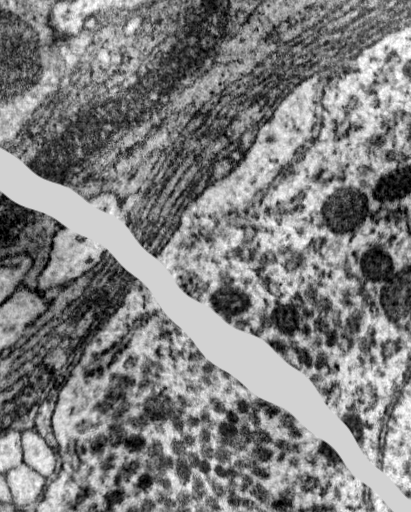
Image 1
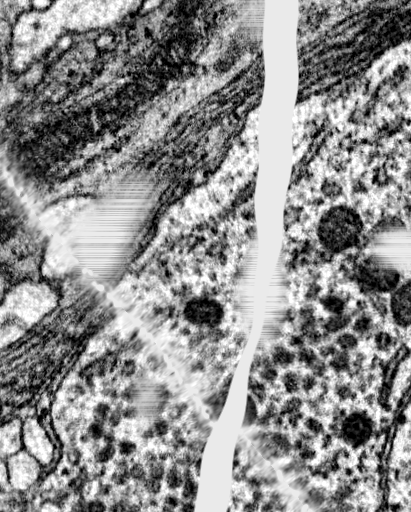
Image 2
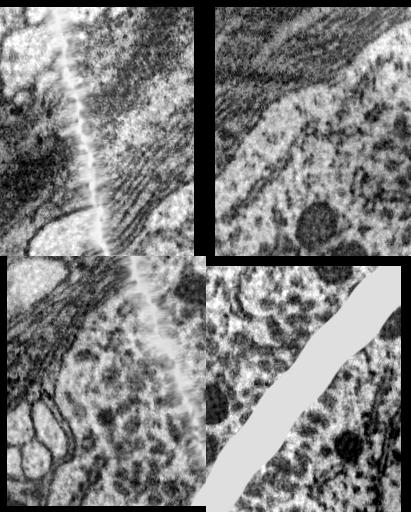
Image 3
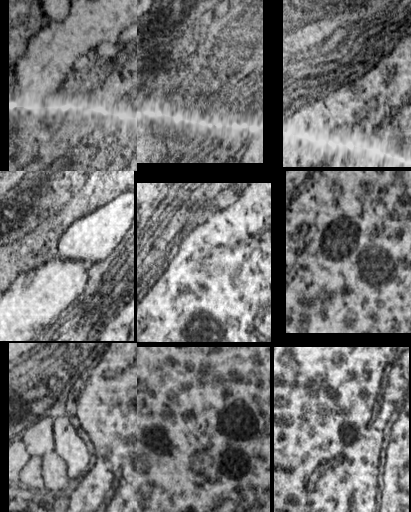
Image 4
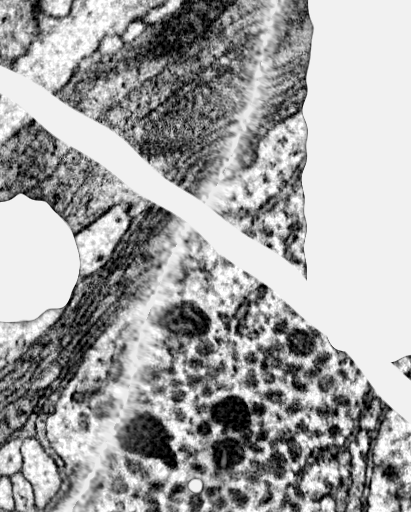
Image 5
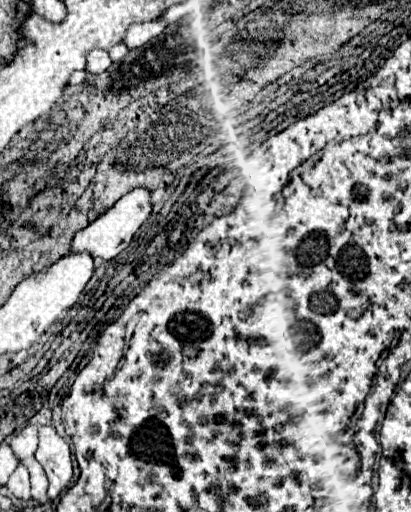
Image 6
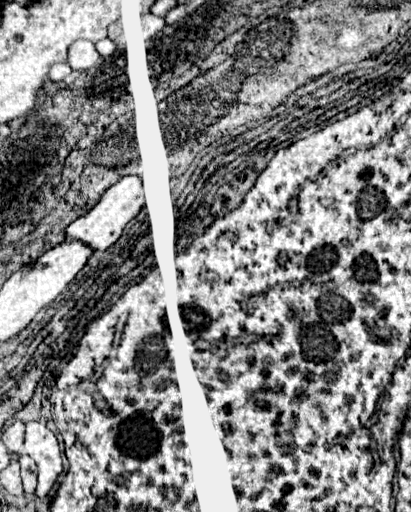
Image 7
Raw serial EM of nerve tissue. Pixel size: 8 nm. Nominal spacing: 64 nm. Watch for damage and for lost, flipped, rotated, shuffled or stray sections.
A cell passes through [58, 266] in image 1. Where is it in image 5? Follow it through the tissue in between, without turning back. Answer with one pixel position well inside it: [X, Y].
[84, 254]

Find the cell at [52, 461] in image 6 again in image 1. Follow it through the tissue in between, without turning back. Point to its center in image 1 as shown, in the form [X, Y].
[36, 452]

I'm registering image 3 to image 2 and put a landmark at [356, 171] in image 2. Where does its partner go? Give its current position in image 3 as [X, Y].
[338, 162]

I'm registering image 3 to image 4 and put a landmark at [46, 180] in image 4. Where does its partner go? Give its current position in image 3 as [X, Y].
[21, 188]

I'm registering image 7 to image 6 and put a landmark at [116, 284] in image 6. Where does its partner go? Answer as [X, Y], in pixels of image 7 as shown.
[105, 277]

